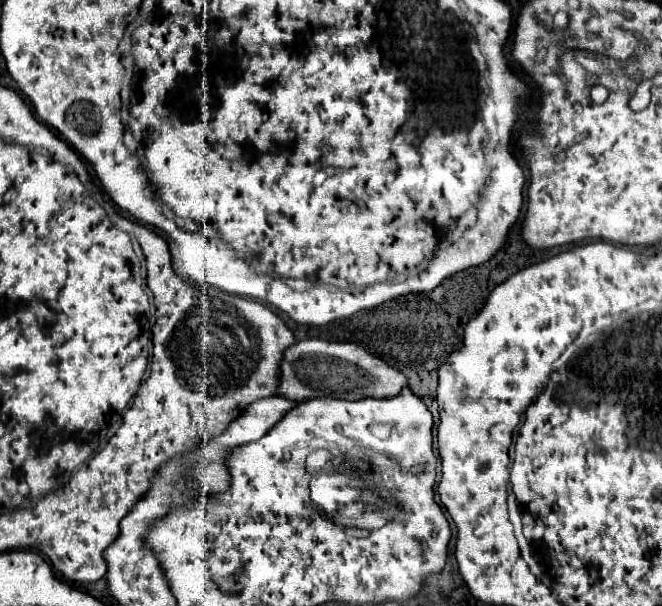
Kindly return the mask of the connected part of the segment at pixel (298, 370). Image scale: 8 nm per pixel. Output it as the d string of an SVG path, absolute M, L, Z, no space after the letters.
M317 338L301 340L283 352L279 366L279 396L287 400L393 398L403 386L407 386L407 378L401 372L353 342L327 342Z

